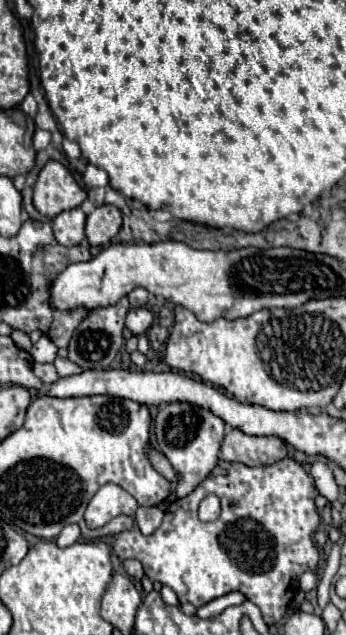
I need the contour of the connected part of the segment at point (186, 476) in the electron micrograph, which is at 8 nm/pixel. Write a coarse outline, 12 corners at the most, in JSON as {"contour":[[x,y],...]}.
{"contour":[[190,403],[158,413],[154,433],[180,473],[178,499],[216,467],[226,423]]}

